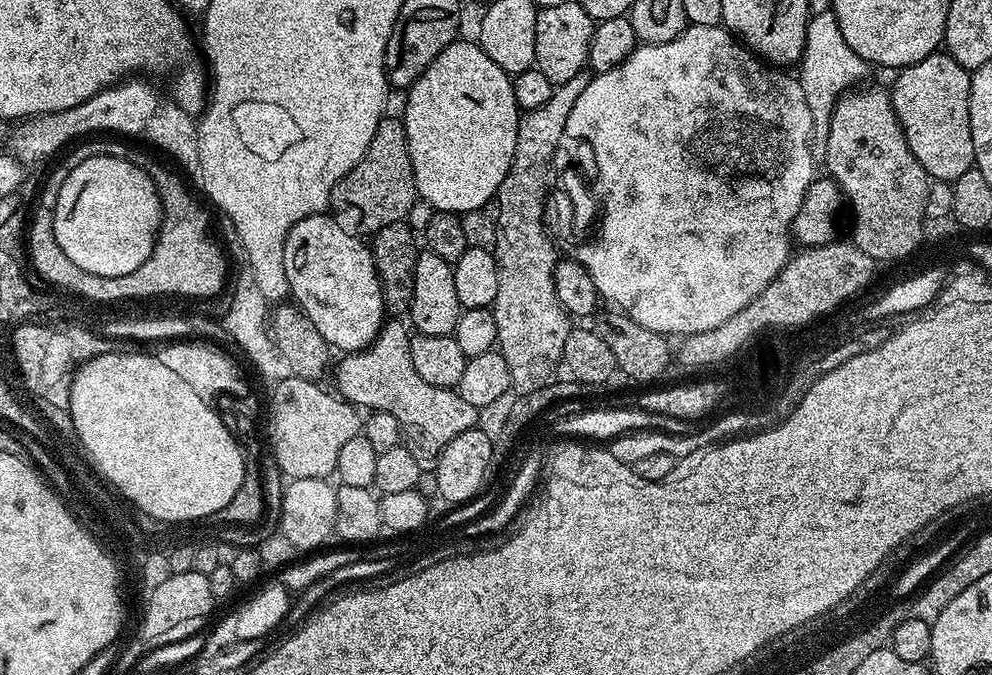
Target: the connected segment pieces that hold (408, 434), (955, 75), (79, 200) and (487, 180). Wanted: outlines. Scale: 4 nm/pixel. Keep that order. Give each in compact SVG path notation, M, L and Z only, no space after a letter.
M389 319L368 348L339 357L340 361L336 364L337 389L335 388L335 391L348 403L357 405L361 409L394 414L394 418L398 418L398 426L402 426L404 431L406 447L412 451L414 458L418 458L420 469L435 469L436 460L442 454L444 447L454 442L454 438L458 438L462 430L477 427L478 410L470 406L470 402L465 402L459 392L442 386L430 386L430 382L418 378L417 372L414 371L414 362L410 362L410 346L408 345L410 332L400 323L399 319Z
M937 50L922 58L922 62L899 69L895 76L896 81L890 84L892 105L914 158L918 158L932 180L955 182L976 162L970 134L969 69L954 62L947 51Z
M88 156L81 164L73 163L52 209L54 238L58 238L66 258L74 266L99 276L125 276L138 270L150 258L162 223L162 205L155 182L133 160L120 156Z
M457 38L450 46L446 46L446 50L442 50L442 54L438 54L438 58L434 58L434 62L430 62L430 66L426 66L422 75L413 82L411 88L407 89L408 101L404 104L402 119L406 130L406 142L410 150L410 166L414 166L416 194L419 199L430 202L433 210L463 214L470 210L478 210L478 206L486 206L495 201L496 193L499 192L502 182L510 170L510 162L514 162L514 146L518 146L518 122L522 110L516 105L512 82L513 77L504 72L502 66L498 66L498 62L490 62L488 55L480 49L479 43L472 41L471 44L468 40Z

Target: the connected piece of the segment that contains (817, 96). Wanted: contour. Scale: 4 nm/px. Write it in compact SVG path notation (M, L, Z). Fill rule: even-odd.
M831 10L815 13L806 26L806 46L798 65L798 79L802 94L806 94L806 106L810 106L812 127L817 137L828 135L833 106L845 92L863 85L869 79L868 72L869 64L858 58L850 46L846 46L846 38L842 38L836 15Z

